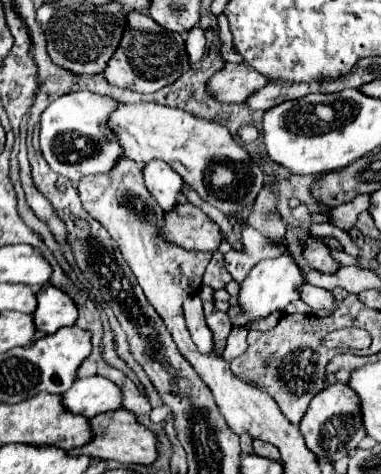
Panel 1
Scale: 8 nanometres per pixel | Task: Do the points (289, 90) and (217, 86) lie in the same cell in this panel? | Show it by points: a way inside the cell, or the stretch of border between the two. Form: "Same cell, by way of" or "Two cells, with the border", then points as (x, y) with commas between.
Two cells, with the border (245, 102), (250, 96), (259, 92), (268, 84)

